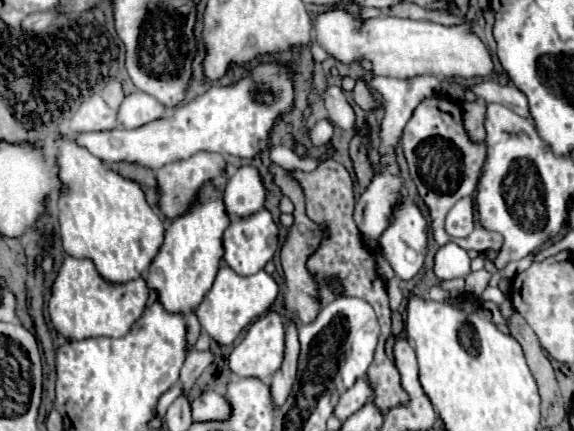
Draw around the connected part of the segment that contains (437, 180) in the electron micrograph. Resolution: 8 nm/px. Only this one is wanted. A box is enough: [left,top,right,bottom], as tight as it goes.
[402,96,502,252]

